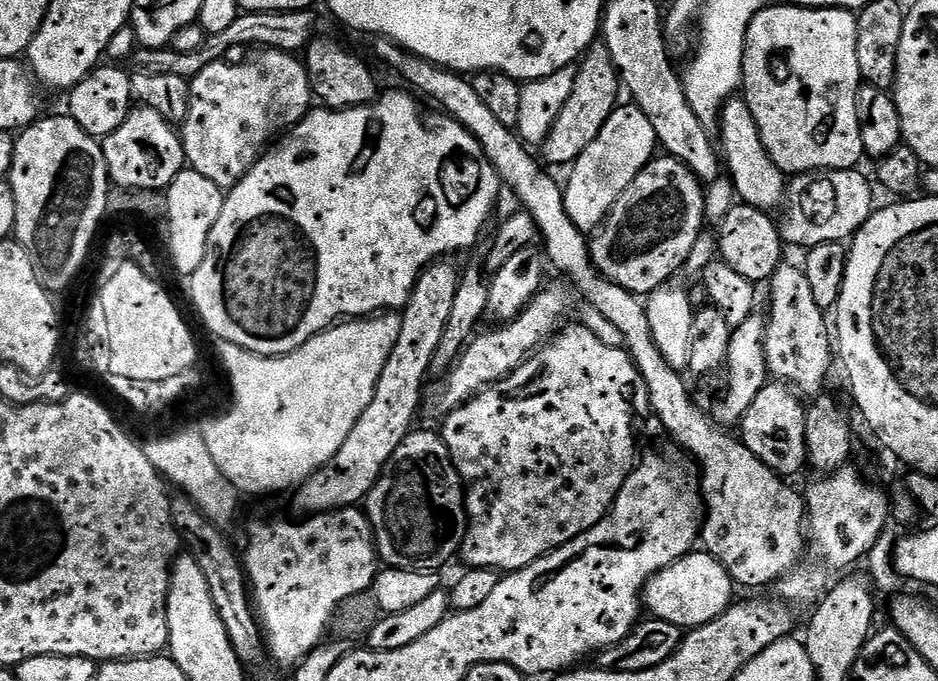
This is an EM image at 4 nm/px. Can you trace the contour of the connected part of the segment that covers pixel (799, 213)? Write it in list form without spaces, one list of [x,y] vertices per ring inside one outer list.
[[[843,168],[829,172],[802,172],[791,177],[786,188],[786,209],[788,213],[779,217],[778,227],[785,245],[797,244],[803,250],[817,248],[819,244],[839,244],[851,241],[856,232],[871,218],[874,205],[872,205],[873,181],[860,173],[860,170]]]

